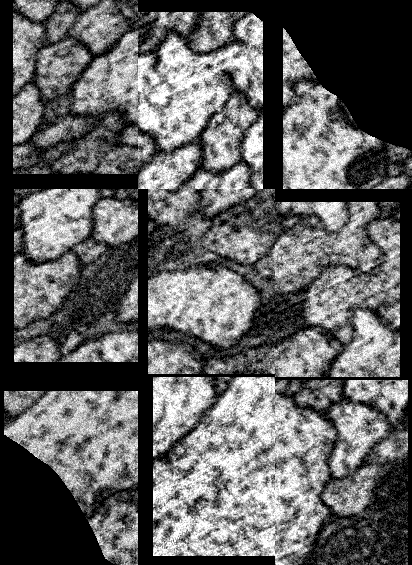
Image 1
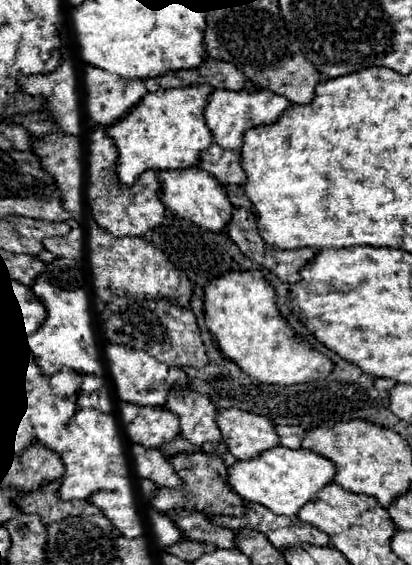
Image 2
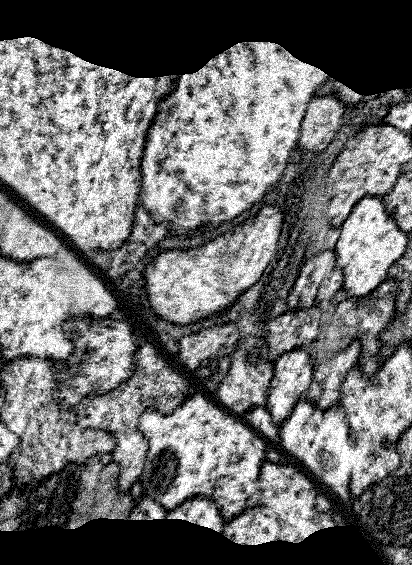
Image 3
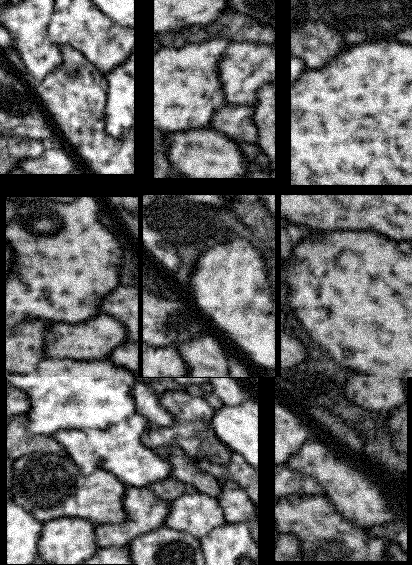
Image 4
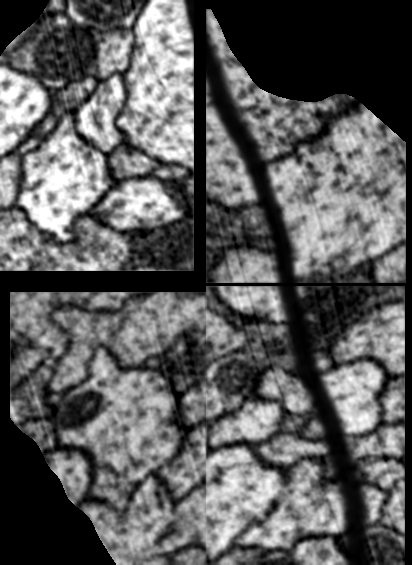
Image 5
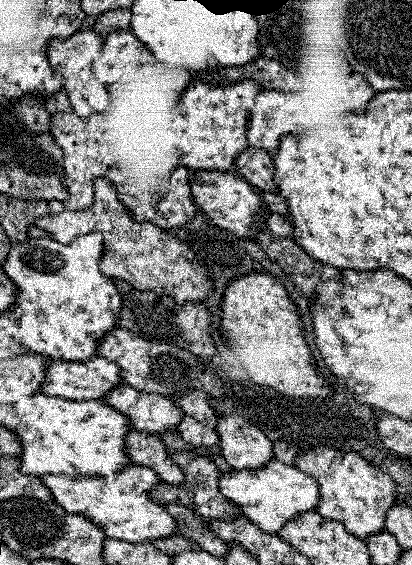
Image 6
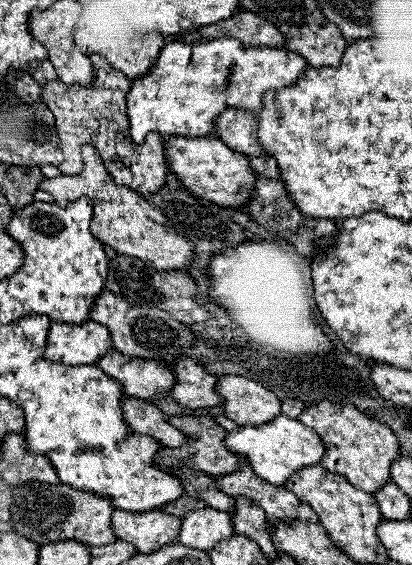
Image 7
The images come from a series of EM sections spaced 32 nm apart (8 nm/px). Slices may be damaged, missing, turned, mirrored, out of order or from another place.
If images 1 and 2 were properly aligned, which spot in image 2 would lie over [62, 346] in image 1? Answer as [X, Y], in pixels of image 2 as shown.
[386, 388]

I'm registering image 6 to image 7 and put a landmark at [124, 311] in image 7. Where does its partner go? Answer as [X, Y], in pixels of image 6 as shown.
[144, 348]

